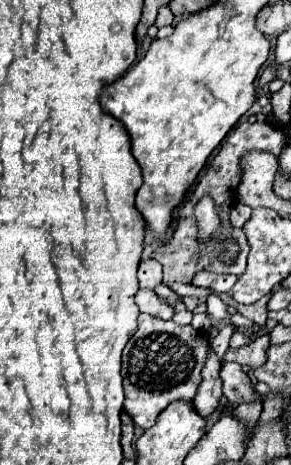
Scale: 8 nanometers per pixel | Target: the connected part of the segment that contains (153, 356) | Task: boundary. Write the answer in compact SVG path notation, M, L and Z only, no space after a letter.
M140 314L138 330L128 340L122 356L122 376L126 402L124 410L130 414L134 424L142 430L150 428L170 402L192 400L202 382L202 368L208 352L208 342L198 330L188 326L178 326L172 320L162 320L158 316Z

